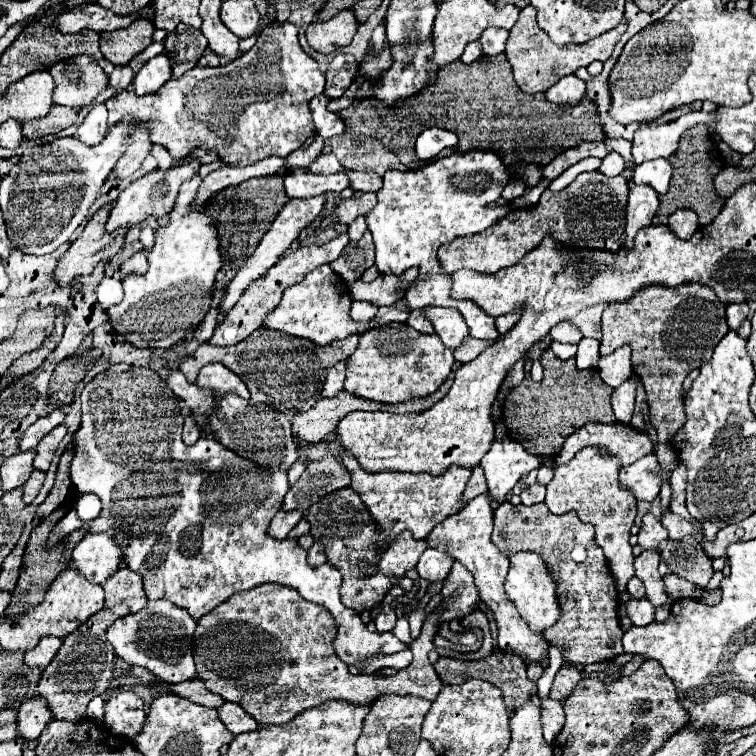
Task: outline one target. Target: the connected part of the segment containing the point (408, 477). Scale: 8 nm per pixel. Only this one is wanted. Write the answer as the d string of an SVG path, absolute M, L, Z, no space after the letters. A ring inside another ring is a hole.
M359 466L349 470L351 488L361 496L371 518L377 526L377 546L387 546L387 540L397 538L401 532L409 530L417 540L425 538L441 520L455 514L465 506L463 490L471 476L469 470L461 466L451 466L441 476L429 476L427 472L409 474L409 472L379 472L369 474Z

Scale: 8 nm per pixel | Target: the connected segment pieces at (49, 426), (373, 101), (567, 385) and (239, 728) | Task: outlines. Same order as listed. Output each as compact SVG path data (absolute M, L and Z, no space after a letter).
M53 410L49 416L45 418L39 418L35 424L31 424L23 436L19 438L19 450L29 450L29 448L35 448L37 442L47 434L51 432L55 426L63 424L63 418L65 418L65 412L61 410Z
M505 54L495 58L481 56L473 64L457 60L437 72L435 80L423 88L421 96L407 98L395 106L381 104L377 98L361 98L341 110L339 116L347 124L345 134L349 138L355 142L367 136L379 140L385 148L393 150L407 168L419 168L419 164L423 164L415 156L415 138L429 126L455 132L461 152L495 148L503 162L511 160L511 164L523 160L527 164L545 166L561 154L561 150L579 146L585 140L605 140L597 108L587 96L575 108L563 108L547 102L545 94L521 92Z
M551 348L541 354L543 364L543 380L531 380L531 362L527 362L527 374L519 386L515 386L503 406L503 422L507 424L509 436L515 438L527 452L555 456L561 452L561 444L571 436L577 428L587 422L615 422L611 410L611 394L615 388L607 386L597 370L577 370L575 358L559 360Z
M225 702L221 708L219 708L219 714L221 714L221 720L225 720L225 726L229 728L229 732L233 734L243 734L243 732L251 732L257 728L257 722L253 716L249 716L239 704L235 702Z

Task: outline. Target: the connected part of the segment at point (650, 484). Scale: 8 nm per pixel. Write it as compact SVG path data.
M653 452L619 472L619 484L633 492L637 500L653 500L661 490L661 480L663 472Z

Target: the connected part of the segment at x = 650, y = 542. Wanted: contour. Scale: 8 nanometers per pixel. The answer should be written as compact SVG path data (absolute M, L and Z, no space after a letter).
M645 514L637 540L643 550L653 550L653 548L659 548L663 540L667 540L667 530L661 526L661 522L653 514Z

